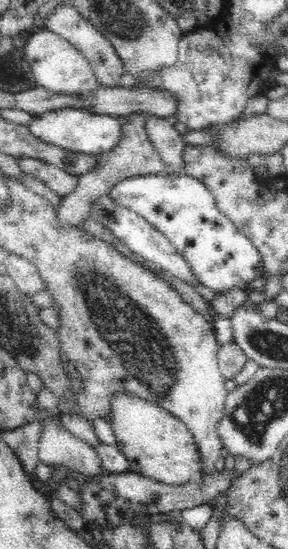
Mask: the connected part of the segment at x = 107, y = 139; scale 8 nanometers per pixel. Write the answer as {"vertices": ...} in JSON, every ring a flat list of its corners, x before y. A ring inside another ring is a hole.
{"vertices":[[67,107,33,116,29,131,35,137,58,147,87,155,103,155,114,150,123,139,122,120,105,113,92,113,87,109]]}

